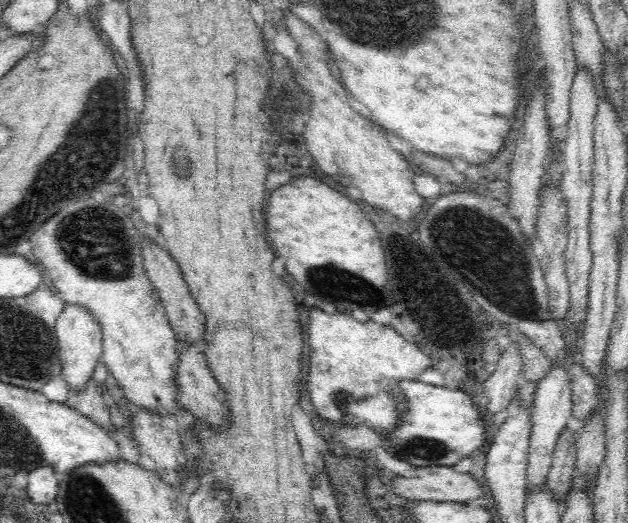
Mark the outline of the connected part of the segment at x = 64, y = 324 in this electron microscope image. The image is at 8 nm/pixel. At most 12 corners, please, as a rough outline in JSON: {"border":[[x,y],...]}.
{"border":[[67,304],[55,339],[67,390],[86,390],[101,361],[94,316]]}

